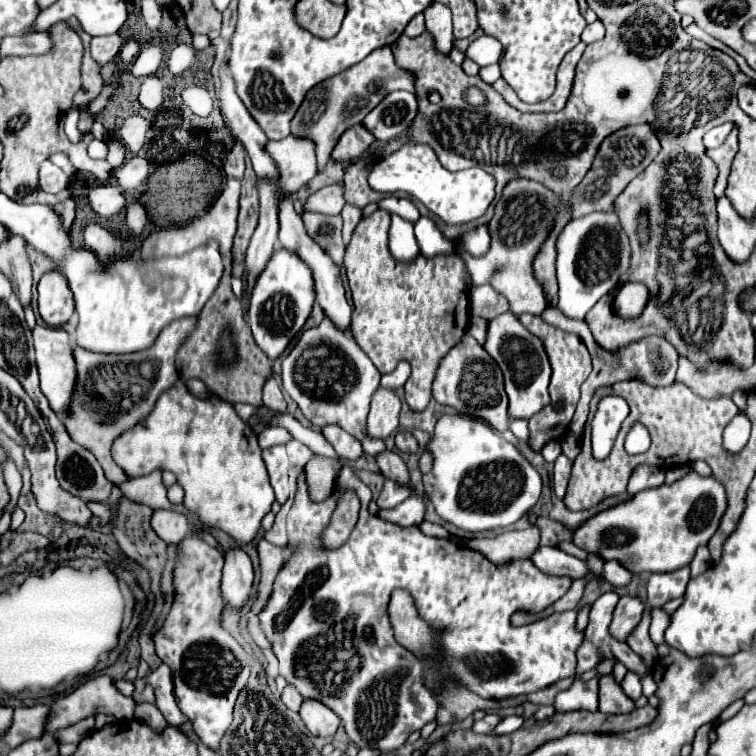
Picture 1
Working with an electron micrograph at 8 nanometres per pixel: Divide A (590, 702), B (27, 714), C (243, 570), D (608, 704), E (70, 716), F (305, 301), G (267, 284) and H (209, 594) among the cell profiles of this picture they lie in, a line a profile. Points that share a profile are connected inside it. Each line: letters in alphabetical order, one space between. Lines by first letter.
A
B
C
D
E
F G
H

